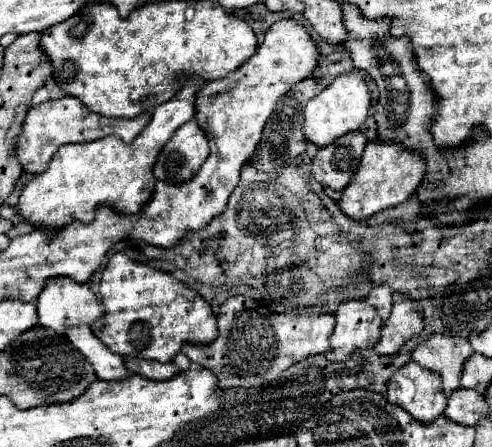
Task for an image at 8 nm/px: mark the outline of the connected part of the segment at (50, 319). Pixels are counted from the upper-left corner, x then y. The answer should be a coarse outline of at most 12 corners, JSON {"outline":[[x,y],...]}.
{"outline":[[48,280],[38,324],[66,334],[92,326],[104,306],[88,284]]}

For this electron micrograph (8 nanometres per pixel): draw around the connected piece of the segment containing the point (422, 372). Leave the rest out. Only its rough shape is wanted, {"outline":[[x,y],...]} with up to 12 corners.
{"outline":[[416,362],[392,374],[386,400],[422,424],[448,402],[438,374]]}

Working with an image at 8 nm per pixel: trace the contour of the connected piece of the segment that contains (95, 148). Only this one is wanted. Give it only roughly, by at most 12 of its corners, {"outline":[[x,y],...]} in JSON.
{"outline":[[188,80],[132,144],[68,144],[20,194],[44,232],[92,222],[100,206],[136,214],[154,162],[194,118]]}

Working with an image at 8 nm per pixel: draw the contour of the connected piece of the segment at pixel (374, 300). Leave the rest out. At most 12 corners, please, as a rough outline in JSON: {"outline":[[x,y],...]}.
{"outline":[[374,286],[366,302],[386,324],[392,308],[392,290]]}

